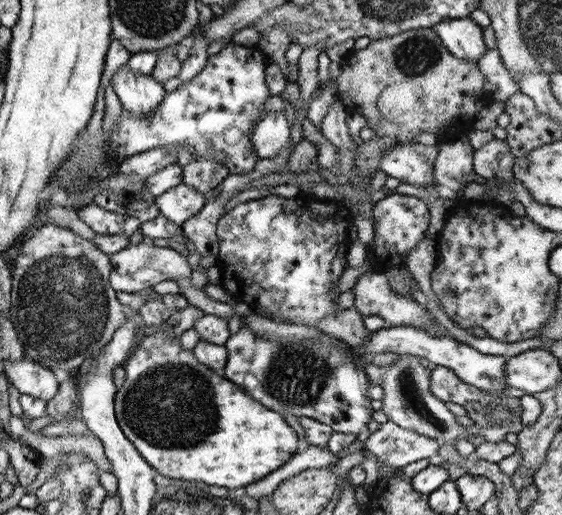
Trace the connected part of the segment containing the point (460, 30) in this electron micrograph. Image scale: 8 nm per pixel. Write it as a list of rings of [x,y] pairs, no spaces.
[[[467,16],[441,21],[431,29],[446,51],[459,59],[477,62],[488,47],[480,26]]]

